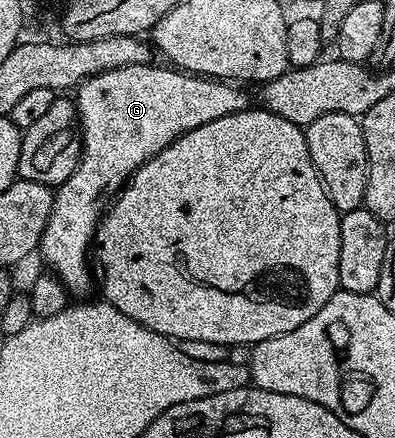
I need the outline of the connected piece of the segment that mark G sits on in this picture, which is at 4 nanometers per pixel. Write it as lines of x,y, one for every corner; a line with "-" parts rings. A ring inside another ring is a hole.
153,62
142,66
122,66
118,70
106,70
85,80
75,89
78,132
82,137
80,160
76,164
74,174
70,174
70,178
66,178
66,182
62,182
55,189
50,218
46,222
46,230
42,234
38,249
38,256
48,263
47,271
61,280
73,297
83,297
80,295
91,284
93,287
90,249
94,244
96,228
100,225
104,213
108,211
108,205
116,199
116,193
127,184
128,179
146,161
154,158
154,154
166,150
166,146
170,146
170,142
174,142
182,134
198,130
198,126
206,126
206,122
214,122
214,118
245,112
250,106
250,100
240,89
243,87
239,83
197,76
171,66
159,68
158,64

